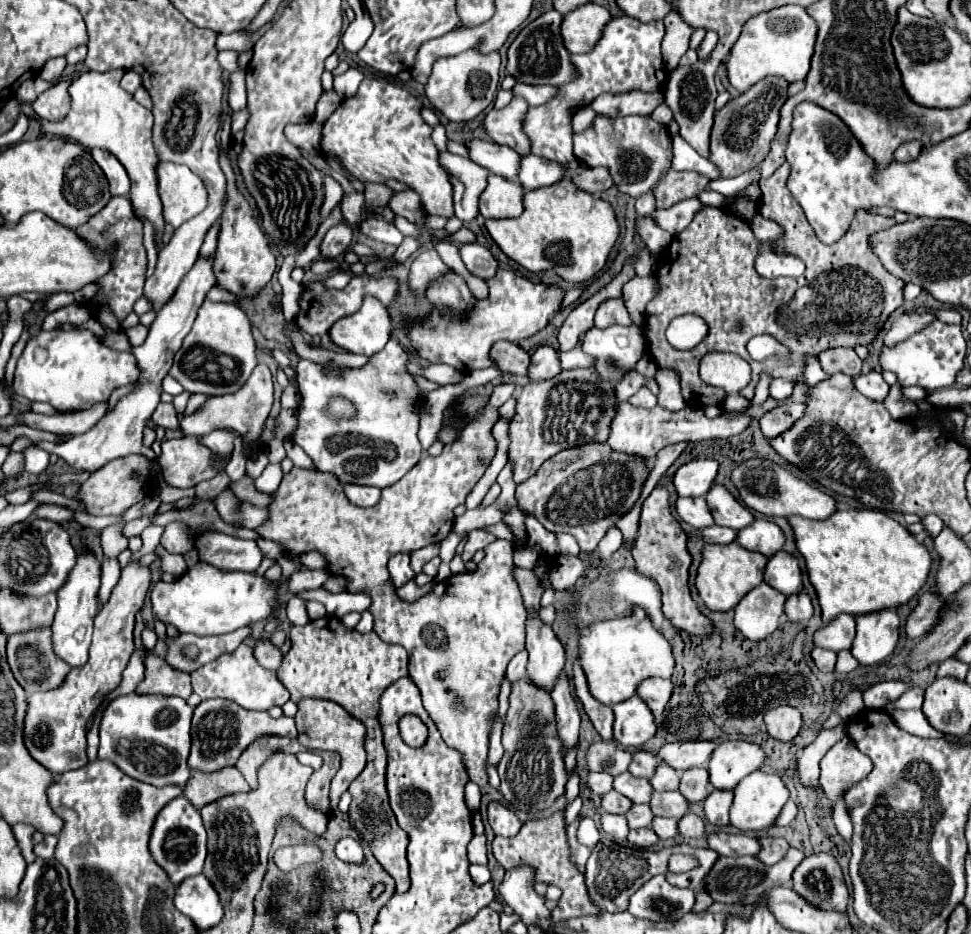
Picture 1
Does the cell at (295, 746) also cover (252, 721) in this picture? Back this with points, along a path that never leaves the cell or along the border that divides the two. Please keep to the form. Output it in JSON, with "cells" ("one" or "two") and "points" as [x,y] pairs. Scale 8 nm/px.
{"cells":"two","points":[[235,767],[242,752],[254,740],[261,738],[263,735],[289,736],[291,739],[297,738]]}

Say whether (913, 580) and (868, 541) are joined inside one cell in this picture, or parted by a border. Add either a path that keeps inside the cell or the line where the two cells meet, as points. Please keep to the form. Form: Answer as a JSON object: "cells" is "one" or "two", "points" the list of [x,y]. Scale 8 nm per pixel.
{"cells":"one","points":[[891,564]]}

